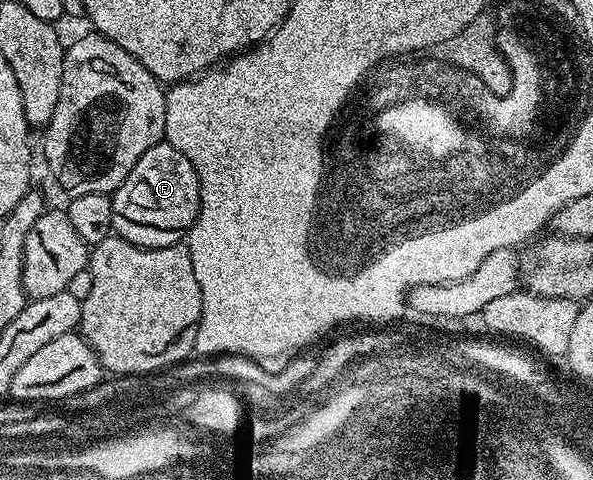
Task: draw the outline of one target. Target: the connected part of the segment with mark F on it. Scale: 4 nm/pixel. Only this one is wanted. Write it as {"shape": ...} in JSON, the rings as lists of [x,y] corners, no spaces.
{"shape":[[[166,140],[159,142],[137,164],[133,164],[133,172],[125,176],[123,183],[110,195],[113,208],[112,231],[118,237],[124,238],[129,244],[143,246],[147,250],[178,246],[187,237],[188,230],[194,226],[199,215],[199,181],[197,172],[189,160],[177,148],[173,148]]]}

